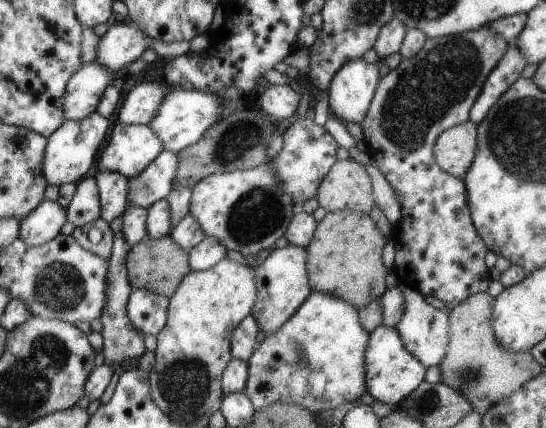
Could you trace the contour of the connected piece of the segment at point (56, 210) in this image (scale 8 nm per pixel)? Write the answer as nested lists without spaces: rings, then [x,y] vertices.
[[[42,200],[42,203],[28,213],[20,223],[19,238],[28,247],[38,247],[48,243],[60,234],[66,223],[68,212],[56,201]]]

